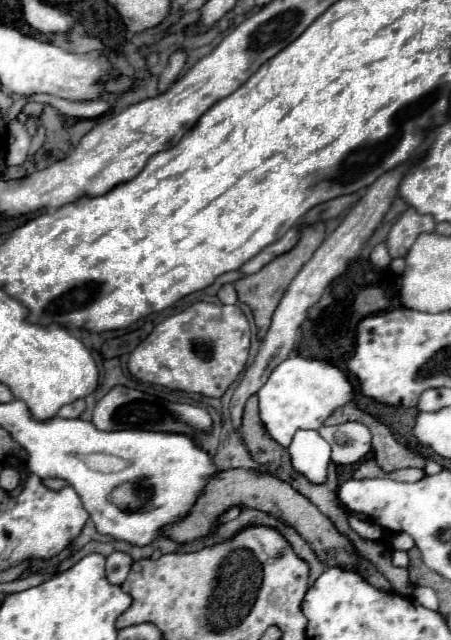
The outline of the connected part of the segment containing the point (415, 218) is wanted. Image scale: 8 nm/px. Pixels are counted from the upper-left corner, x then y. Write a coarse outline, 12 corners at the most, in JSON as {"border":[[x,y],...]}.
{"border":[[407,208],[387,236],[391,258],[407,254],[423,232],[435,232],[435,220]]}

